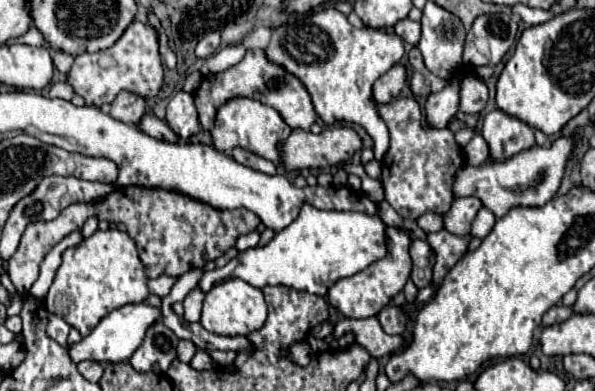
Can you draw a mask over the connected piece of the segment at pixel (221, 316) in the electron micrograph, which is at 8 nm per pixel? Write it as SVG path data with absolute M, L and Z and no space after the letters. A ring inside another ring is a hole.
M241 278L225 280L217 286L213 286L205 294L203 302L203 314L201 314L201 326L213 334L221 336L249 336L253 330L259 330L265 324L267 318L267 304L263 298L263 292Z

